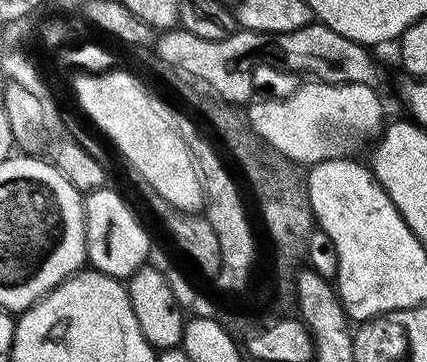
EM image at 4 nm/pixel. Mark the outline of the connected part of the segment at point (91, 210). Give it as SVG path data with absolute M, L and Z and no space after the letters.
M106 186L104 188L99 189L97 192L90 192L88 195L84 197L83 203L85 205L85 254L88 260L88 263L92 265L94 269L98 272L102 272L103 274L107 274L108 276L113 276L117 280L122 282L128 281L130 276L134 276L139 269L146 267L147 261L145 260L149 256L149 232L147 229L141 225L141 220L136 216L135 213L129 209L129 204L124 200L123 197L120 196L117 192L112 192L112 187Z

